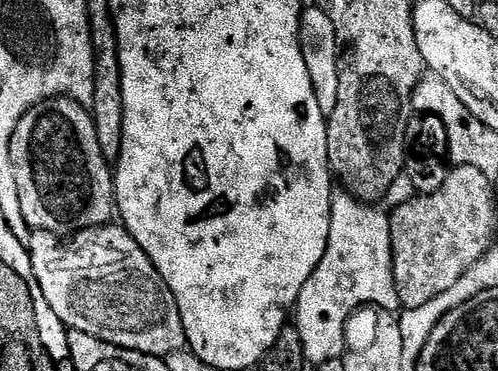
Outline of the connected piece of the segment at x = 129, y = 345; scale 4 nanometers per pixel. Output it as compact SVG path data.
M110 223L100 225L94 229L81 229L72 235L61 236L55 233L39 233L30 232L27 242L29 258L33 264L35 271L35 279L39 283L39 287L43 287L43 295L47 299L47 303L51 307L51 311L55 311L55 315L59 315L59 319L64 323L66 330L74 329L75 331L83 331L87 335L95 335L99 339L103 339L112 345L118 345L124 349L134 349L140 353L153 353L153 281L155 285L155 274L152 265L148 264L145 259L143 247L139 247L139 243L135 243L135 239L120 223Z

